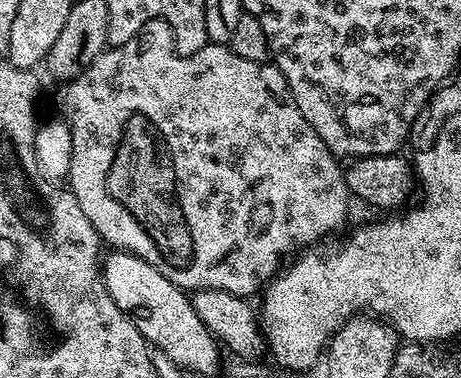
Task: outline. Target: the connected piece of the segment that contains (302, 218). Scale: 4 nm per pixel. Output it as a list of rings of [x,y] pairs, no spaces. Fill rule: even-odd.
[[[151,19],[142,25],[142,29],[138,29],[134,37],[130,37],[130,41],[103,50],[92,64],[85,67],[76,79],[67,84],[66,89],[68,92],[64,95],[62,119],[68,124],[73,141],[73,152],[70,153],[70,167],[66,183],[74,193],[78,205],[82,205],[82,213],[90,217],[90,225],[94,225],[101,240],[108,235],[114,235],[116,249],[122,245],[132,245],[132,239],[120,239],[122,233],[102,233],[104,232],[102,215],[106,209],[110,209],[110,203],[104,201],[104,189],[106,189],[106,195],[122,211],[134,217],[146,233],[152,233],[156,245],[164,249],[164,255],[160,251],[160,259],[168,257],[164,263],[170,269],[174,269],[170,273],[169,281],[185,292],[225,290],[226,293],[243,297],[251,297],[250,295],[255,291],[256,294],[263,292],[264,288],[285,266],[289,257],[324,241],[331,231],[338,230],[348,219],[346,211],[348,186],[344,180],[344,167],[338,162],[337,156],[333,155],[330,148],[324,144],[322,137],[314,133],[306,117],[302,117],[290,93],[286,77],[271,62],[246,61],[246,57],[238,57],[238,53],[234,53],[231,46],[228,45],[209,45],[193,55],[177,55],[170,42],[170,28],[167,21]],[[114,123],[118,125],[122,123],[116,145],[114,145]]]

